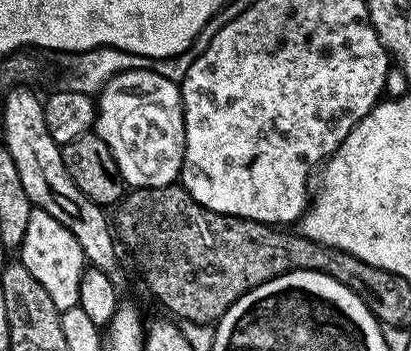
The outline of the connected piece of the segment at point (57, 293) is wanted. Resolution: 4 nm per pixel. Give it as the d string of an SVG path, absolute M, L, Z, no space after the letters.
M34 209L31 211L31 219L27 223L27 235L23 235L23 243L19 250L19 259L39 279L43 291L51 295L51 303L62 311L78 308L79 285L87 268L87 262L75 235L58 223L47 211Z

